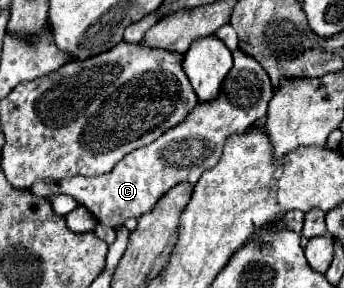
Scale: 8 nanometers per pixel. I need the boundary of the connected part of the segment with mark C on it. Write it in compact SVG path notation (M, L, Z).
M236 50L234 52L234 68L228 72L220 98L212 102L200 102L194 112L176 128L170 128L160 140L148 144L148 148L140 148L130 152L104 176L74 176L62 180L38 180L32 184L30 192L40 198L50 198L56 194L72 196L80 206L88 208L92 216L110 228L120 228L128 218L140 218L150 212L154 204L176 184L188 182L196 186L198 178L214 168L214 164L222 156L222 148L232 134L244 134L252 128L260 118L266 116L268 102L274 90L264 68L248 54Z

